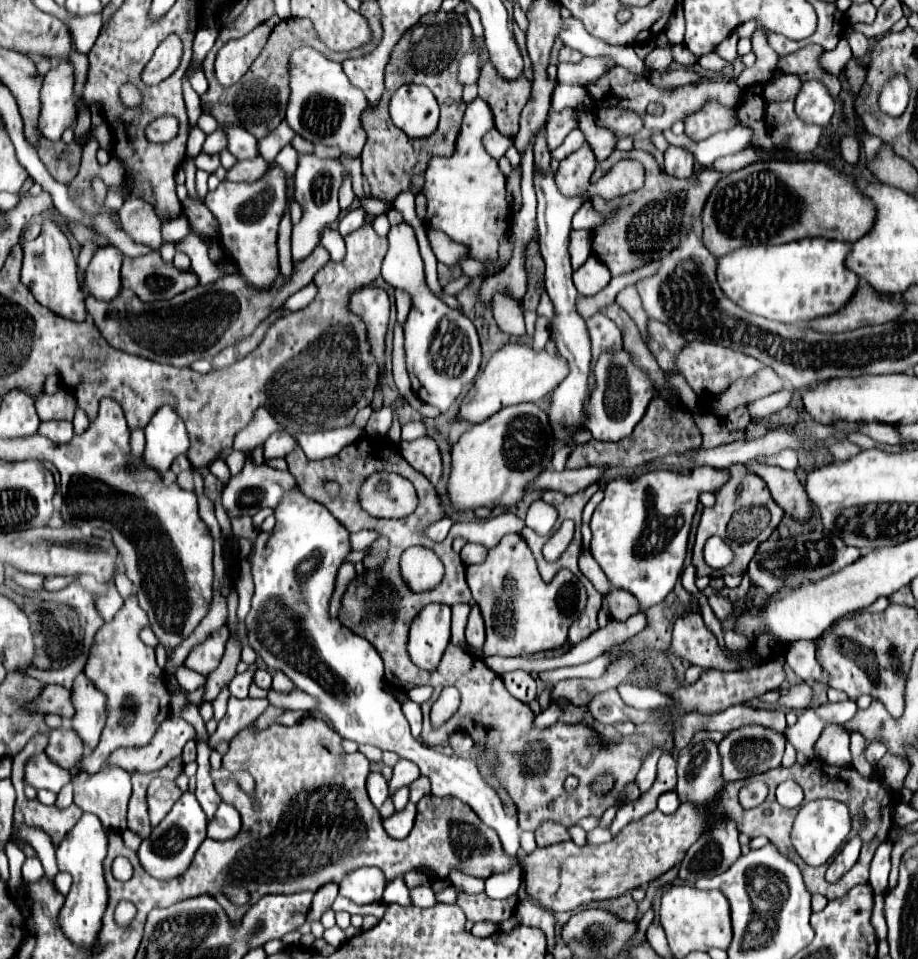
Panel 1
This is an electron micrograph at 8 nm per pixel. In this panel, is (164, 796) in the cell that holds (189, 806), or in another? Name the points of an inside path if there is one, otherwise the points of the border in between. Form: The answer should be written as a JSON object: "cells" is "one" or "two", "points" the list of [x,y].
{"cells":"two","points":[[152,828],[157,827],[163,821],[167,813],[173,808],[173,805],[181,798],[182,793]]}

